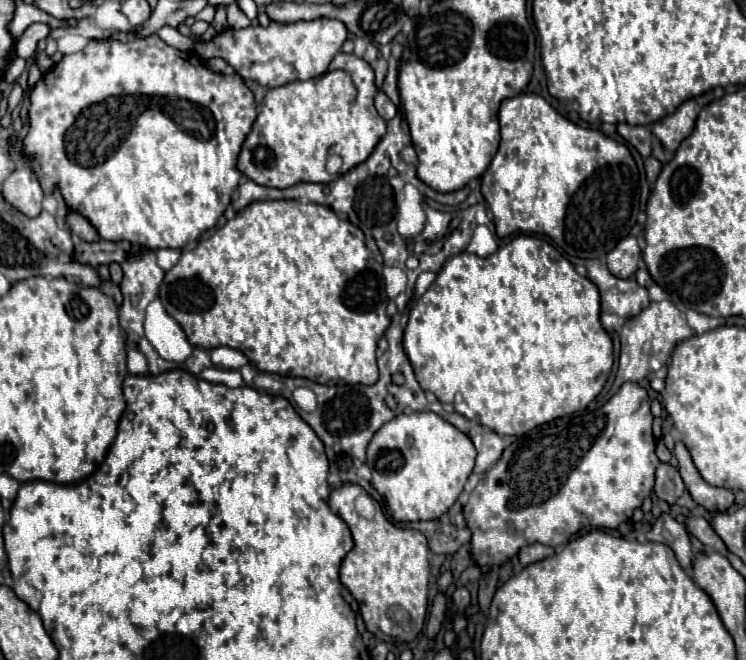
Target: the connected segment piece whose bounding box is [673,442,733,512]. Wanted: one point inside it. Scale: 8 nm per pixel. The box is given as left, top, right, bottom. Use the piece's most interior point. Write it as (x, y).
(713, 499)

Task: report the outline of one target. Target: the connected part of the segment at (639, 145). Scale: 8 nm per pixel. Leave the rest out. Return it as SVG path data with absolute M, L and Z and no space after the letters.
M617 124L617 132L643 156L651 156L651 132L645 126L629 126L629 124Z

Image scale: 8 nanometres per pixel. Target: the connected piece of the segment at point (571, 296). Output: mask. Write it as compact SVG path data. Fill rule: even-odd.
M521 234L487 258L479 258L475 254L461 252L461 254L449 258L449 262L445 262L445 266L439 270L439 274L435 278L435 284L435 290L429 288L423 296L419 296L415 300L415 304L409 312L409 322L407 322L405 336L403 336L403 348L415 370L415 376L417 376L417 382L421 384L421 388L425 392L433 392L441 404L453 404L455 412L463 414L467 420L477 420L479 424L489 426L493 432L497 432L501 436L521 436L529 430L533 430L535 426L541 426L555 418L563 418L573 412L585 410L589 406L589 402L595 400L595 396L603 390L605 380L613 366L613 344L611 344L609 334L605 332L605 328L599 322L599 314L601 314L599 290L597 290L597 286L593 286L593 282L589 282L589 278L579 276L575 272L575 268L571 266L571 262L565 260L547 240Z

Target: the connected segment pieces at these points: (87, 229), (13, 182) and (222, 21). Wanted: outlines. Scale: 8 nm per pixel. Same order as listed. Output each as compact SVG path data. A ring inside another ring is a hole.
M69 212L67 214L67 222L69 222L69 228L73 234L77 234L81 240L87 240L87 242L93 242L99 238L97 230L77 212Z
M21 166L13 170L7 180L1 186L3 198L17 208L21 214L35 218L41 212L41 202L43 202L43 190L37 182L37 174L29 170L29 166Z
M219 4L219 6L217 6L213 26L217 28L217 32L221 32L221 30L227 28L227 6L225 6L225 4Z

